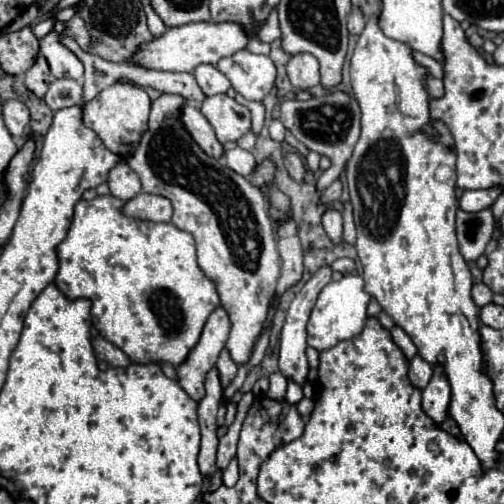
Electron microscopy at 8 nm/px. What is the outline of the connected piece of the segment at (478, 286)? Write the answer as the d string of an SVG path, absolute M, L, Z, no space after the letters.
M474 283L472 285L472 299L474 299L474 303L476 303L478 309L482 309L484 305L488 305L492 301L492 295L494 293L490 291L490 287L486 283Z

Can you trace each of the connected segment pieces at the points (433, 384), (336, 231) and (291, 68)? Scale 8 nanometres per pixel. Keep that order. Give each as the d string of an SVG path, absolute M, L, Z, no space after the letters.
M442 365L434 367L434 375L426 389L422 391L422 407L428 417L432 417L436 423L442 423L448 419L448 407L450 407L450 383L444 373Z
M326 209L322 223L326 227L326 233L334 239L334 243L340 243L342 241L342 213L336 209Z
M298 53L288 61L288 77L290 83L298 89L310 89L320 83L320 71L318 71L318 59L310 53Z

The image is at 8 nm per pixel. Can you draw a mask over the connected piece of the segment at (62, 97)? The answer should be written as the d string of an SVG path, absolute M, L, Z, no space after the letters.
M56 79L50 83L44 101L50 109L58 111L82 103L82 85L74 79Z

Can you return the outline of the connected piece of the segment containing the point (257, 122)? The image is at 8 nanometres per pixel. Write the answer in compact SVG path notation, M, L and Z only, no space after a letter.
M246 101L250 113L252 113L252 131L258 133L262 129L262 119L264 119L264 105L260 101Z

